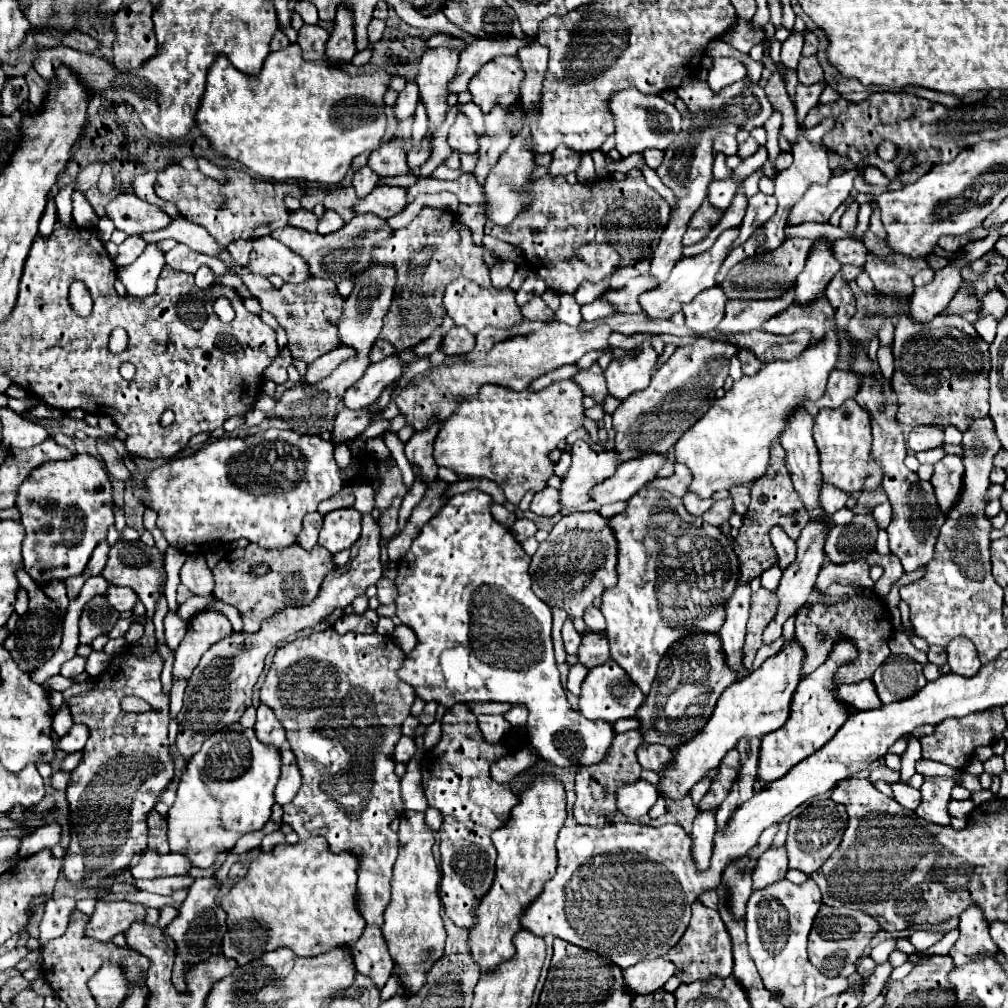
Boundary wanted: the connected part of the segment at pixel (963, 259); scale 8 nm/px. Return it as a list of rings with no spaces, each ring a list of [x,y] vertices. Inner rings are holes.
[[[992,225],[988,229],[990,235],[984,241],[968,243],[964,255],[950,259],[950,263],[944,269],[936,271],[936,277],[930,285],[914,289],[914,295],[910,297],[910,317],[914,321],[930,323],[936,315],[940,315],[948,307],[948,303],[960,289],[962,283],[960,271],[994,249],[994,243],[998,241],[998,227],[1000,225]]]

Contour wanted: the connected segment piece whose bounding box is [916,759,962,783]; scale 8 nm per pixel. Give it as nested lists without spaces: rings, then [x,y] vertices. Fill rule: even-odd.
[[[920,759],[920,761],[916,763],[916,771],[918,771],[920,775],[930,775],[930,777],[948,775],[948,777],[952,777],[956,783],[960,781],[960,775],[962,775],[962,771],[956,771],[956,769],[948,767],[948,765],[934,763],[934,761],[924,761],[924,759]]]

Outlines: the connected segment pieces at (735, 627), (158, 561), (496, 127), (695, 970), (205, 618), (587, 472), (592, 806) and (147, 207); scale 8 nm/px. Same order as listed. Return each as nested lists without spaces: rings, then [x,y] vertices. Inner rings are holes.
[[[738,585],[732,593],[732,599],[724,605],[726,621],[720,627],[718,635],[722,639],[726,661],[730,663],[732,671],[736,671],[738,679],[746,677],[746,667],[742,665],[742,647],[746,637],[746,623],[750,613],[750,585]]]
[[[120,539],[120,541],[116,541],[116,545],[112,545],[112,549],[108,553],[108,563],[106,563],[104,571],[102,571],[102,577],[106,581],[110,581],[112,585],[130,587],[132,591],[136,591],[136,595],[142,599],[142,603],[146,603],[148,622],[145,625],[142,639],[138,641],[138,645],[134,645],[134,653],[138,657],[142,657],[142,655],[148,655],[150,651],[156,651],[155,627],[153,624],[154,605],[156,605],[156,599],[160,597],[160,589],[162,589],[162,585],[166,581],[164,561],[162,561],[162,555],[158,553],[158,549],[144,545],[140,539],[138,541],[124,541],[124,539]]]
[[[494,107],[492,113],[488,113],[486,119],[484,119],[484,133],[478,135],[478,155],[480,155],[480,161],[478,161],[476,169],[472,171],[474,179],[482,187],[484,187],[484,179],[488,177],[488,173],[496,165],[496,161],[500,159],[500,155],[506,151],[506,147],[512,141],[512,137],[508,135],[508,131],[504,127],[506,117],[512,113],[512,109],[514,107],[510,107],[510,109]]]
[[[700,901],[692,905],[692,919],[682,935],[682,939],[668,951],[668,961],[676,965],[674,977],[680,979],[680,983],[692,983],[692,981],[704,981],[712,977],[728,977],[732,975],[732,943],[730,935],[720,919],[720,913],[714,909],[704,907]]]
[[[202,611],[188,621],[188,633],[176,649],[174,677],[188,679],[192,669],[198,665],[200,657],[210,645],[228,637],[232,633],[230,621],[220,611]]]
[[[578,439],[572,445],[572,465],[562,477],[560,493],[560,507],[574,509],[590,501],[590,489],[616,471],[618,455],[614,451],[594,451],[586,441]]]
[[[626,731],[612,739],[612,747],[608,747],[608,759],[604,763],[596,763],[596,767],[580,767],[576,771],[576,803],[574,803],[574,821],[578,825],[588,827],[604,827],[612,823],[616,815],[616,789],[624,783],[634,783],[640,779],[640,763],[636,761],[636,749],[642,743],[642,735],[638,731]]]
[[[122,193],[106,205],[106,217],[112,219],[114,227],[126,235],[138,235],[144,231],[164,229],[172,219],[156,205],[132,195]]]

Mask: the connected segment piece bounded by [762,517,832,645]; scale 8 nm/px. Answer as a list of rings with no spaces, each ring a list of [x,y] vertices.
[[[810,519],[808,525],[802,529],[800,533],[800,539],[796,541],[798,545],[798,557],[796,561],[782,573],[782,579],[780,579],[780,587],[778,587],[778,613],[776,617],[768,623],[768,627],[764,629],[762,633],[762,643],[764,645],[770,645],[772,641],[776,641],[780,635],[782,635],[782,625],[786,623],[788,617],[792,617],[806,601],[808,601],[808,595],[816,583],[816,577],[818,577],[818,571],[824,563],[824,541],[826,541],[826,535],[828,535],[828,527],[832,525],[832,519],[824,519],[824,523],[816,521],[816,519]]]

